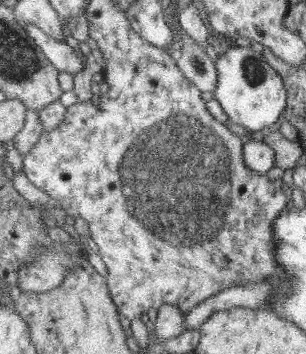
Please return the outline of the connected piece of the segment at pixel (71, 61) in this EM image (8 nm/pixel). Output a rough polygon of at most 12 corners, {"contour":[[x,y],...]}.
{"contour":[[26,23],[29,34],[57,69],[73,75],[85,69],[81,50]]}

